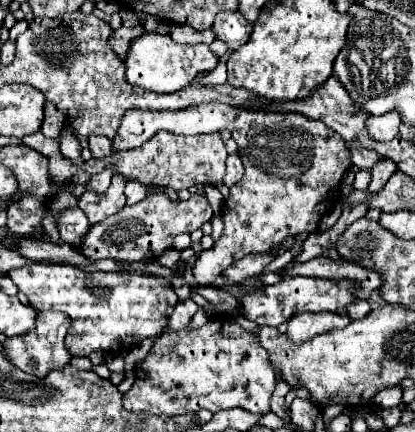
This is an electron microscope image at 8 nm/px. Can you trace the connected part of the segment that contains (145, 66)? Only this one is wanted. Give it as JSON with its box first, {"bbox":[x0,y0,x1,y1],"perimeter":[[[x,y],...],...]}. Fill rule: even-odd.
{"bbox":[124,30,218,94],"perimeter":[[[144,30],[138,38],[130,42],[124,64],[126,64],[126,82],[142,86],[156,94],[166,94],[182,90],[186,84],[194,80],[198,72],[214,70],[218,64],[218,56],[212,54],[206,44],[194,44],[194,46],[176,44],[168,34]]]}

